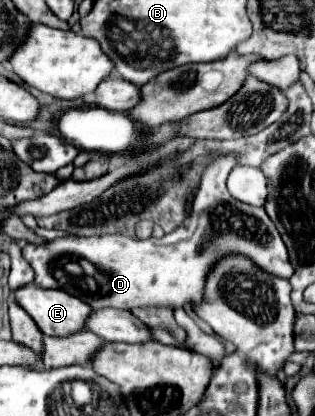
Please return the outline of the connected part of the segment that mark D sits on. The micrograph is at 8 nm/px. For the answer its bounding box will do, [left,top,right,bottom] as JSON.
[22,155,294,311]

